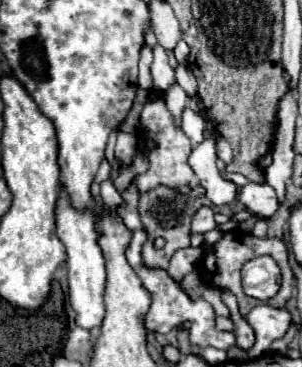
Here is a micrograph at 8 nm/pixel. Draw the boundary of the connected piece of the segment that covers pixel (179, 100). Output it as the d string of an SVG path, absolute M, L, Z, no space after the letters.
M173 85L173 87L167 91L165 101L167 101L169 111L173 111L173 119L177 119L177 127L179 127L179 125L181 125L183 107L187 107L187 93L185 93L179 85Z

